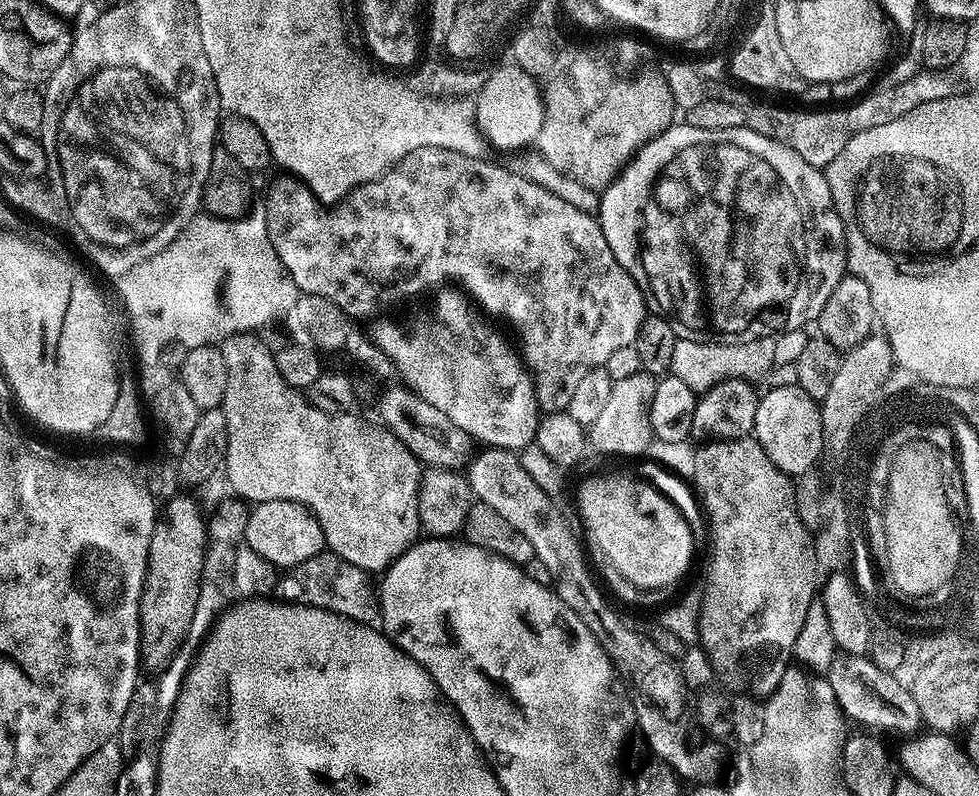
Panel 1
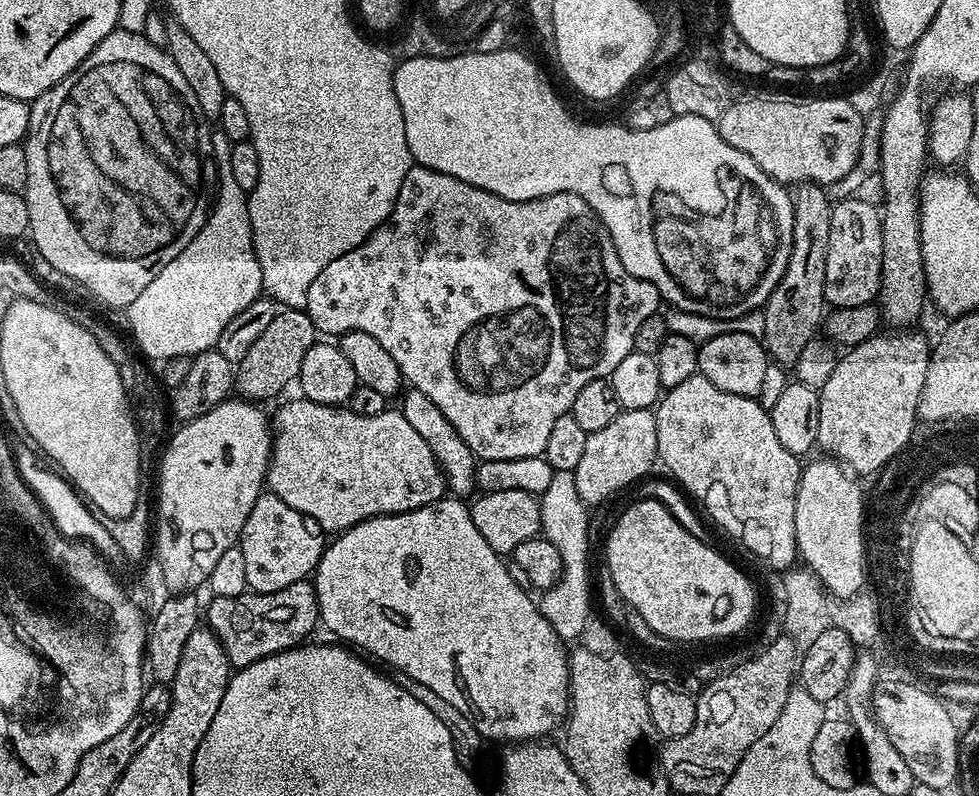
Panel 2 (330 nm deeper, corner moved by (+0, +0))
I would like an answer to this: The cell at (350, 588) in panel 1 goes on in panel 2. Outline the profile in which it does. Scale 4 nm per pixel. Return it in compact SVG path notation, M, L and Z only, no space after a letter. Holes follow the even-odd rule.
M311 579L294 582L294 586L286 586L286 590L249 590L234 598L212 596L209 601L207 627L222 642L228 663L236 670L250 666L270 654L297 647L305 638L311 637L308 635L320 624L316 586Z

